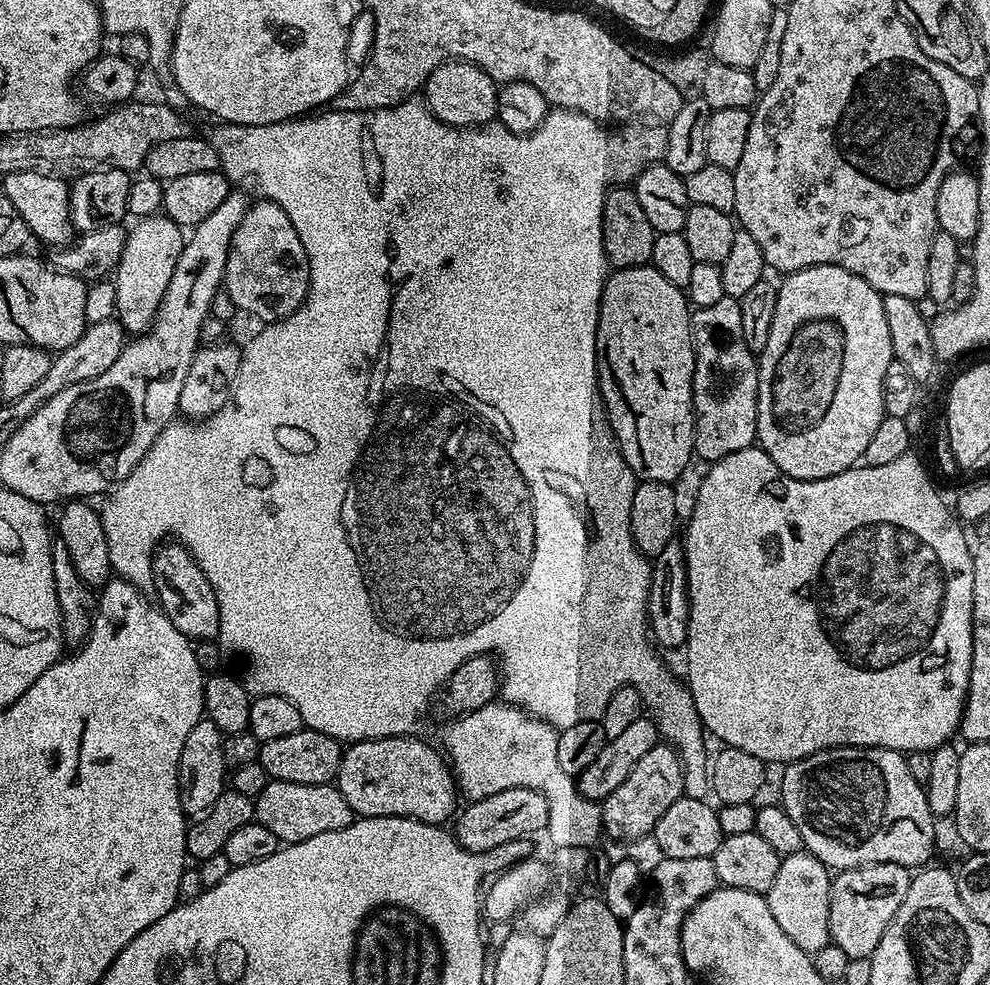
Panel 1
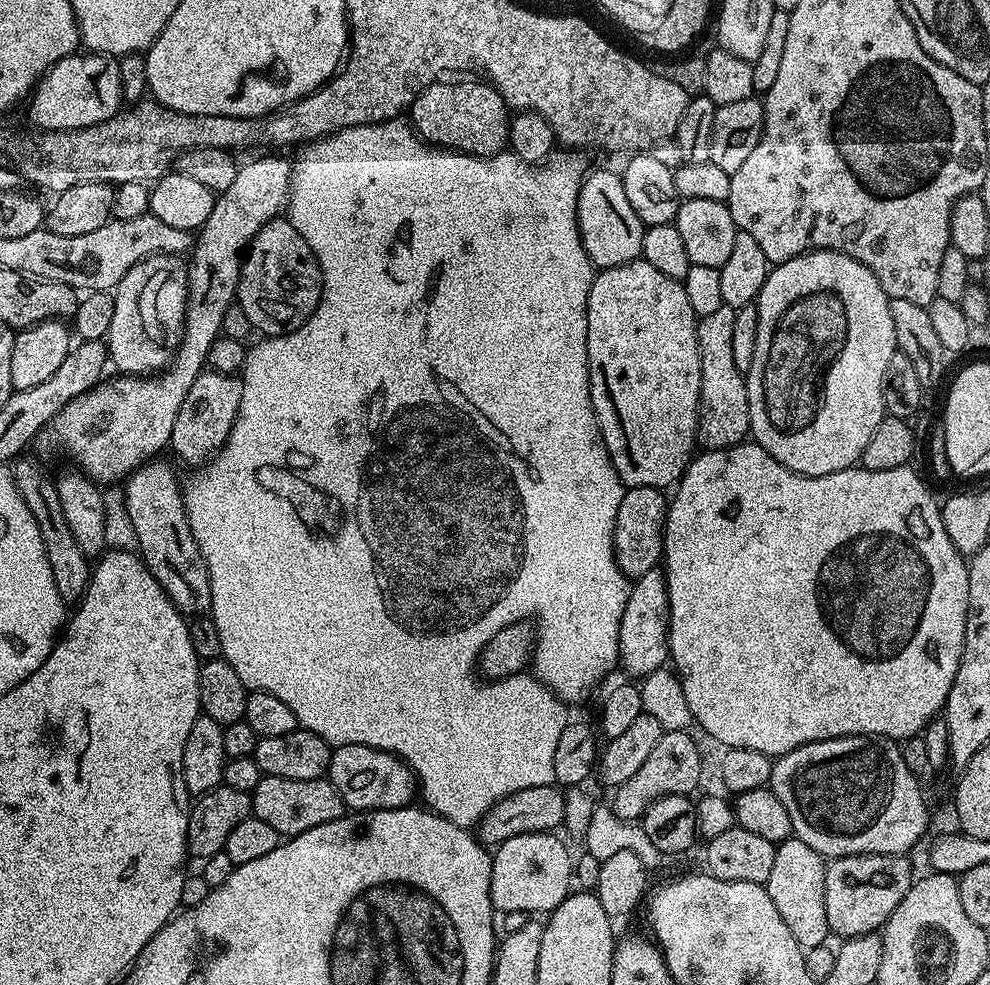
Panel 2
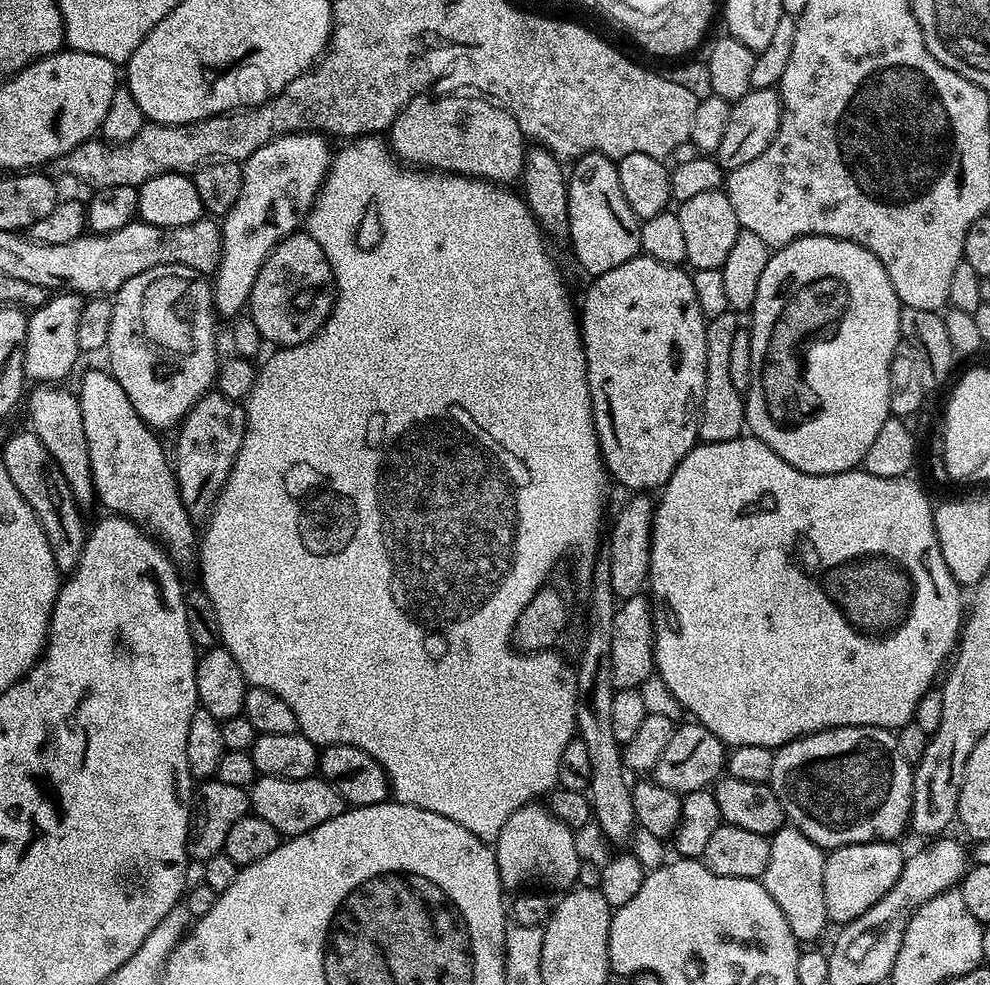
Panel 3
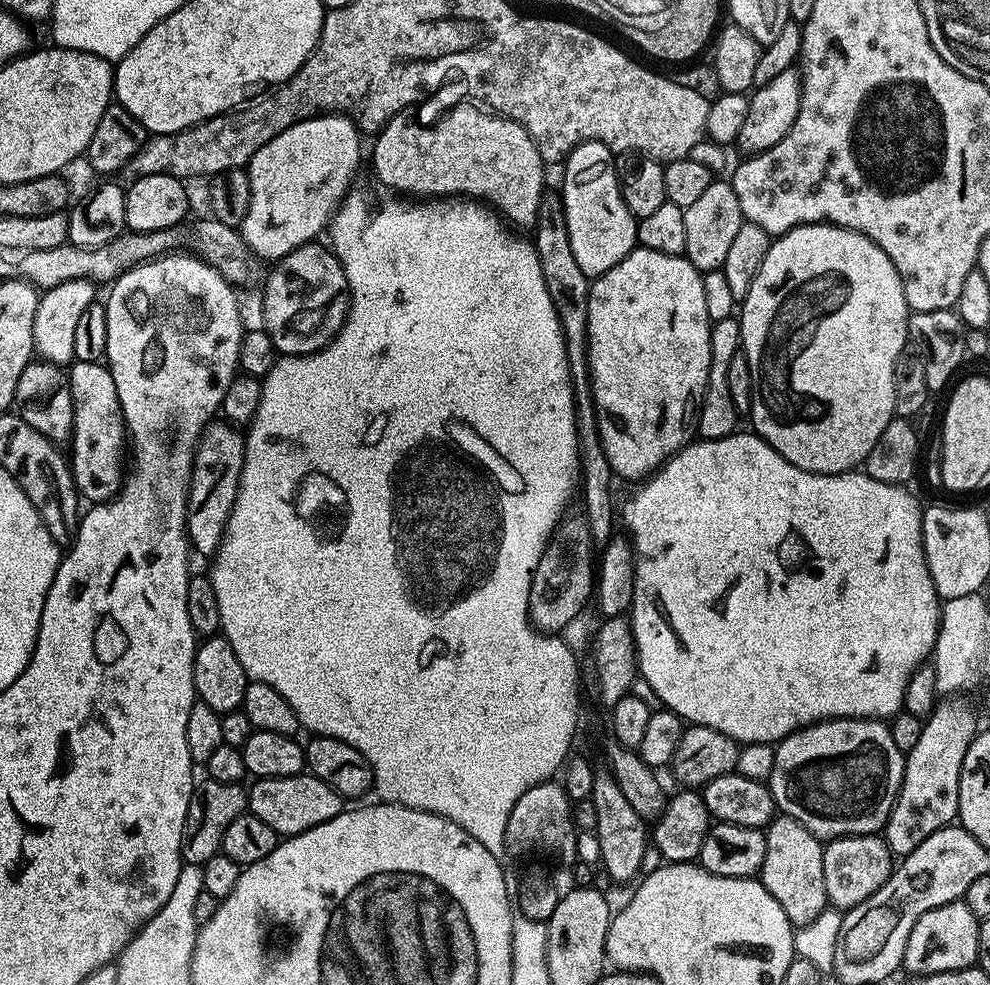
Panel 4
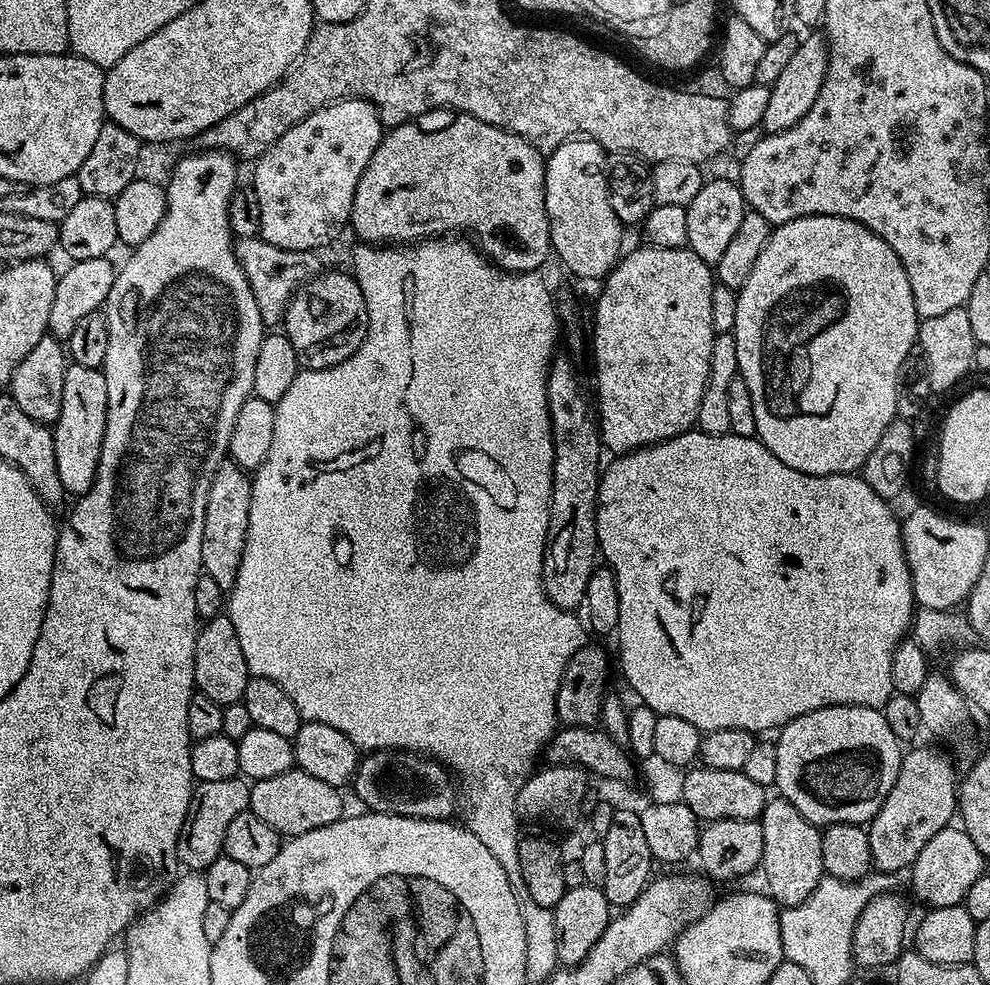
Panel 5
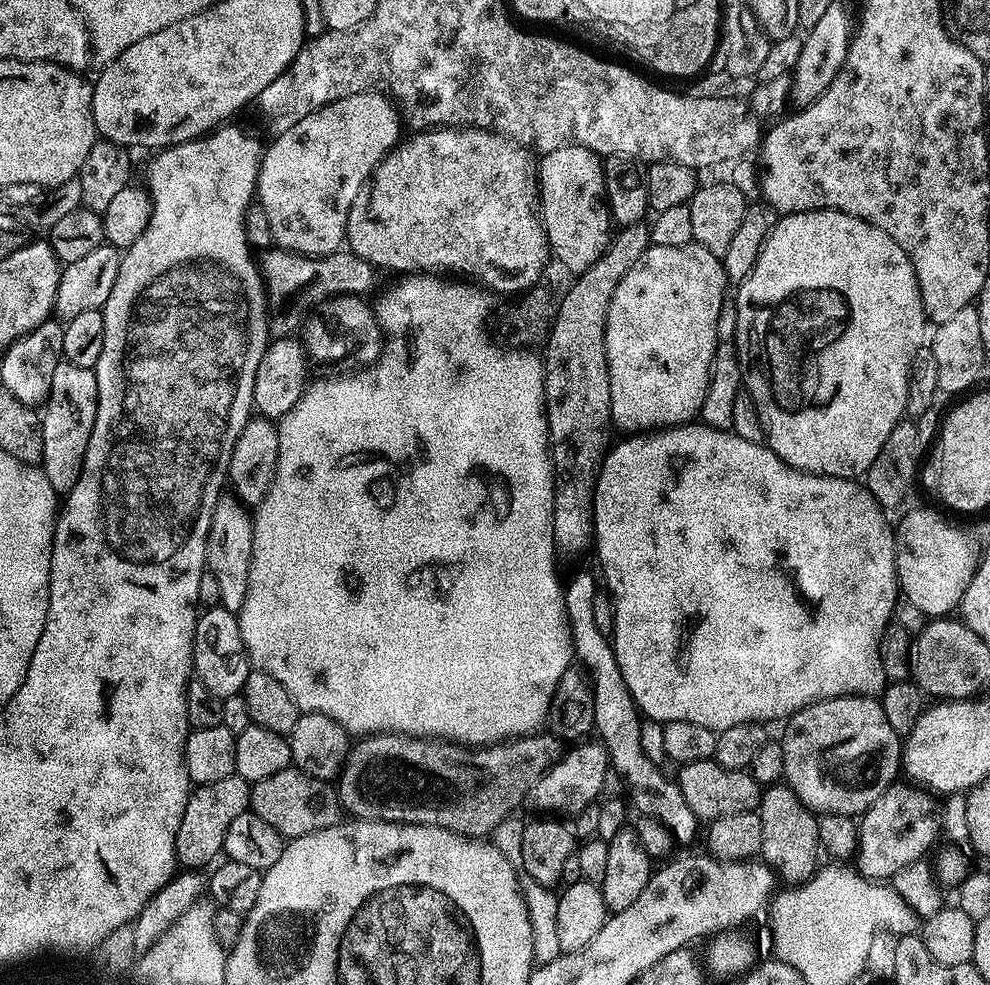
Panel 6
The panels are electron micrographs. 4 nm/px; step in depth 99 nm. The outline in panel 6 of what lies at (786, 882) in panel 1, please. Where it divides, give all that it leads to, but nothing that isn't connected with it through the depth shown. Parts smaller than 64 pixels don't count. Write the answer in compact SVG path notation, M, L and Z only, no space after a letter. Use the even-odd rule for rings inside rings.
M781 782L763 789L758 811L762 818L762 860L770 868L788 878L787 883L795 886L804 883L816 873L816 852L821 851L818 838L818 816L807 808L789 788Z

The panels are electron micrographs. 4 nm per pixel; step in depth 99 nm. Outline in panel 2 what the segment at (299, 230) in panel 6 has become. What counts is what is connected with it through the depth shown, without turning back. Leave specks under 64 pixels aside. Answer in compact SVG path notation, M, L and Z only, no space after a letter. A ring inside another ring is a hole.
M260 154L257 160L249 164L241 163L236 169L234 182L216 198L214 210L210 210L210 218L206 218L204 225L198 229L198 237L187 261L188 269L188 315L184 339L176 349L176 356L163 372L155 376L121 375L120 380L109 379L101 382L86 394L74 398L52 419L50 433L52 440L58 447L64 448L68 456L77 460L79 471L101 486L107 486L117 480L123 481L133 470L141 464L147 464L153 459L155 452L167 449L172 443L174 418L178 418L178 410L182 410L182 402L190 391L190 386L205 371L208 363L208 351L214 342L222 336L224 327L222 318L226 318L226 310L237 303L236 291L240 281L240 268L244 264L244 253L247 252L252 239L271 220L277 219L288 207L288 192L292 189L291 159L283 160L280 154Z

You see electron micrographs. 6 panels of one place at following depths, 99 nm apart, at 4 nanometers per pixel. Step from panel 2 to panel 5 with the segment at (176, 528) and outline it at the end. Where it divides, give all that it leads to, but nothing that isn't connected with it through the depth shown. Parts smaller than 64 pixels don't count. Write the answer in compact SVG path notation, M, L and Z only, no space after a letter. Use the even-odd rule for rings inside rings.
M69 363L62 378L62 414L58 414L52 428L54 438L54 462L58 462L58 478L62 478L65 493L79 498L92 489L92 483L98 470L98 458L104 441L104 423L106 422L106 378L99 368L78 366Z

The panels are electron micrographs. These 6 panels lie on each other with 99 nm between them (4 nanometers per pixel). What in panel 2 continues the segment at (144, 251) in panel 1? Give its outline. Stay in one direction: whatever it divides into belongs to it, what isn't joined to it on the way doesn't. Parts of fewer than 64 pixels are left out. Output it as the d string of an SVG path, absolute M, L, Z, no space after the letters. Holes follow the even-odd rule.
M151 256L149 260L143 260L133 266L122 278L122 282L114 289L114 319L110 321L110 330L106 337L106 347L108 349L108 359L111 367L117 368L117 373L129 376L143 376L145 374L159 374L171 364L176 356L176 349L180 347L180 341L184 339L186 327L186 317L188 315L188 269L185 261L179 256Z

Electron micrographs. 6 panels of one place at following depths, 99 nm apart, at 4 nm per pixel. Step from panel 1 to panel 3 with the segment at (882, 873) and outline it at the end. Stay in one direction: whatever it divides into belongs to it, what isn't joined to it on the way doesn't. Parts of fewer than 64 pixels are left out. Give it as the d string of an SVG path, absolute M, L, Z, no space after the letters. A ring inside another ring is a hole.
M879 840L834 848L825 855L822 886L826 894L828 919L833 925L843 926L865 914L898 882L906 859L906 852L900 846L896 842Z

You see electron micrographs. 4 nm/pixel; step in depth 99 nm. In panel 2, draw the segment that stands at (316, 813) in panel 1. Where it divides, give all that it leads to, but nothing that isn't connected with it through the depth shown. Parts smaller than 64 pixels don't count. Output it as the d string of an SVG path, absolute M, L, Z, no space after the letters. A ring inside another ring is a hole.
M261 775L258 786L250 794L252 797L252 815L262 818L269 826L274 826L281 838L291 838L314 830L326 822L334 822L346 815L346 805L342 794L327 778L319 780L299 780L281 776Z

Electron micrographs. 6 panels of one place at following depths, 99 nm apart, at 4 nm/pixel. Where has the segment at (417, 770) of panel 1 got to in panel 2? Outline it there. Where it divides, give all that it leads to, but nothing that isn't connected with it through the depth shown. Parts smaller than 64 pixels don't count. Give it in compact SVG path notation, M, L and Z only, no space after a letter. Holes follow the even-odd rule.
M342 746L333 751L326 778L352 810L407 808L418 796L416 773L399 756L370 746Z

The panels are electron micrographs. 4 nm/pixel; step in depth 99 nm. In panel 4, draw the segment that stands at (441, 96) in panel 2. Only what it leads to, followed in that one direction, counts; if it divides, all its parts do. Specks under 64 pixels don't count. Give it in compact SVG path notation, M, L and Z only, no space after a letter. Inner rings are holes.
M456 104L437 124L419 124L412 114L399 112L375 137L372 168L377 178L396 192L413 192L416 198L471 198L491 206L509 225L535 229L540 204L546 199L544 159L521 124L480 108L472 104Z

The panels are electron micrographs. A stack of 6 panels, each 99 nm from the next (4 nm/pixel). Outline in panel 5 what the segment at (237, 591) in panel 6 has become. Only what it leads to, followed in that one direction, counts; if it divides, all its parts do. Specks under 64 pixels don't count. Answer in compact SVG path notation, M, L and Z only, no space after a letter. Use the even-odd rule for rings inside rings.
M231 462L221 464L210 482L210 494L206 502L204 525L202 526L202 562L200 566L204 574L218 582L218 586L221 587L224 594L231 592L238 576L238 566L246 544L250 494L253 490L253 484L245 469Z

